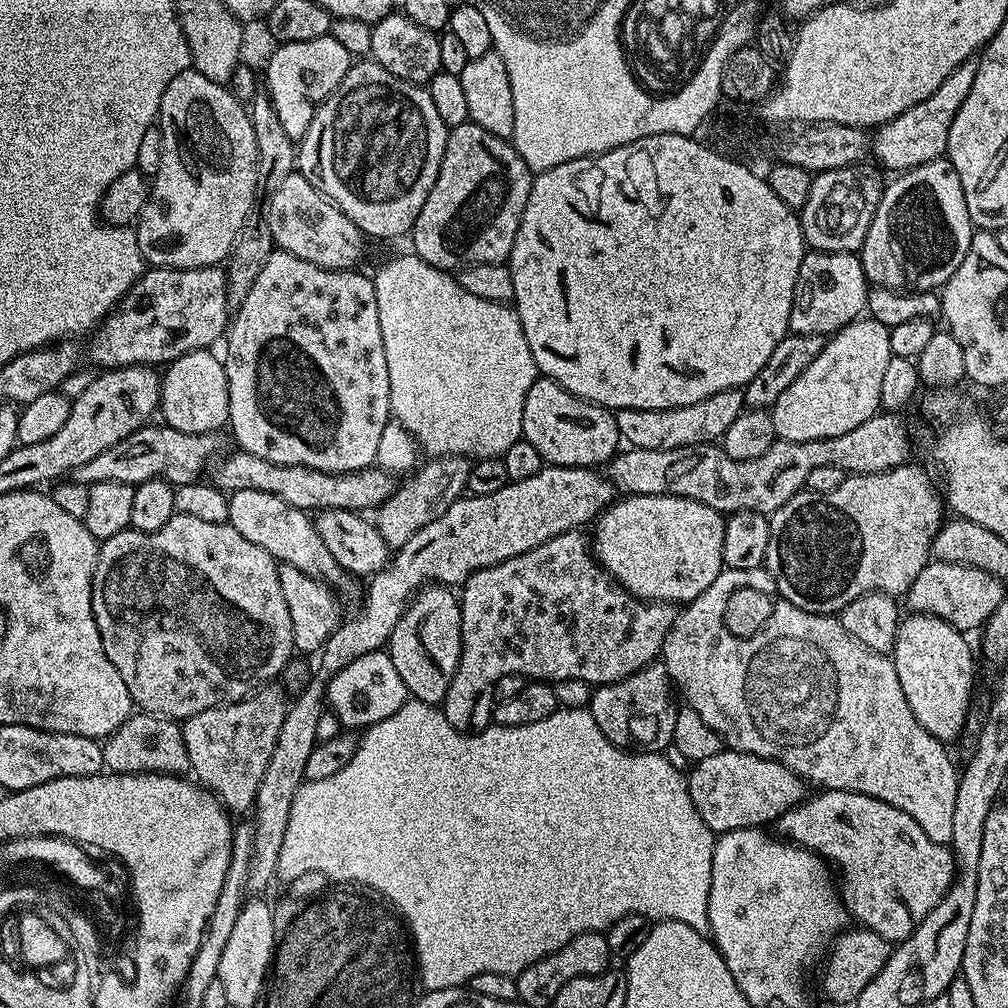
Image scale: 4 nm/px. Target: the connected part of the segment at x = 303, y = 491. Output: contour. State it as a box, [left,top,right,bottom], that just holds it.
[210,450,398,514]

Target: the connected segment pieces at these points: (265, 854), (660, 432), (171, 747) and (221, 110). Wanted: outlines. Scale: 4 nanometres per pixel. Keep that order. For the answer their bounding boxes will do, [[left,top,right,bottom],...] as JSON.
[[247,466,617,894],[615,388,745,450],[103,711,190,774],[134,67,258,268]]

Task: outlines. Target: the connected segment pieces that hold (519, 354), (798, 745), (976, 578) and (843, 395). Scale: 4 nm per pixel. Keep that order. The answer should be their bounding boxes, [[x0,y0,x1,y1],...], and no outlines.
[[375,254,538,460],[662,567,958,846],[906,562,1006,634],[770,318,892,442]]

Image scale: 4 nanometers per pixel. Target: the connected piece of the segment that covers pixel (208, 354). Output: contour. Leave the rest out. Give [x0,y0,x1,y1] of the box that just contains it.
[158,350,228,434]

